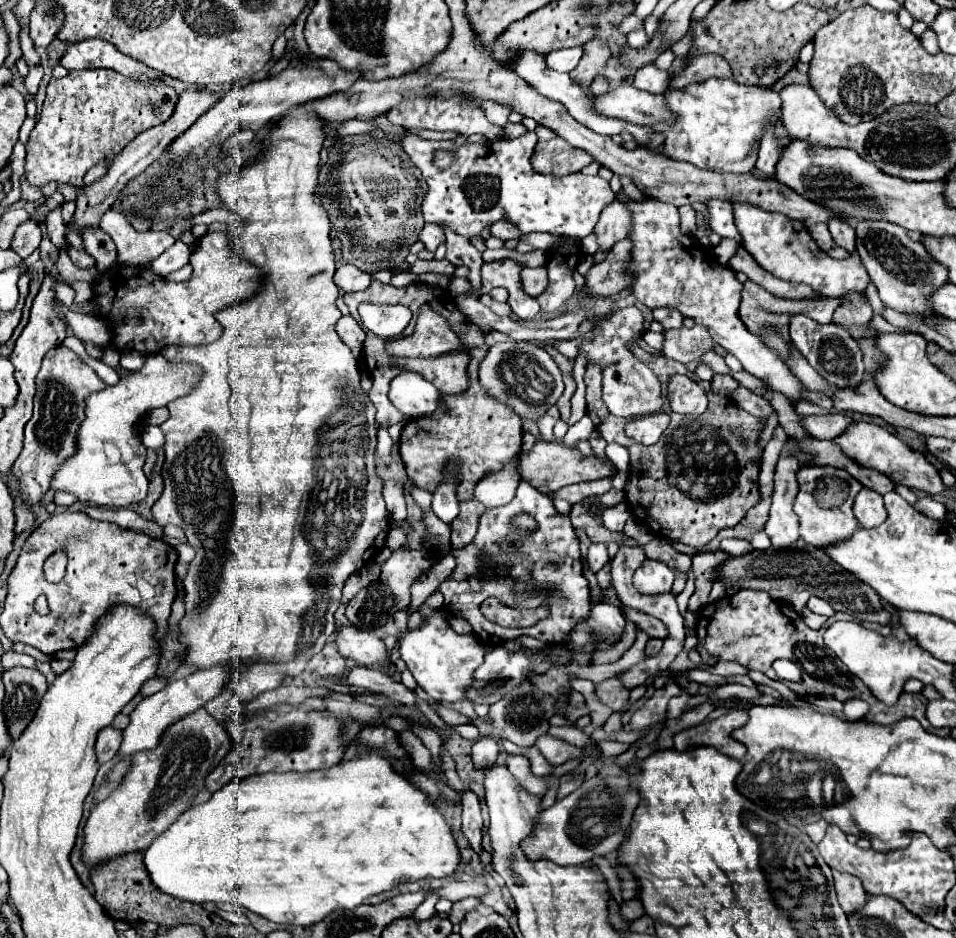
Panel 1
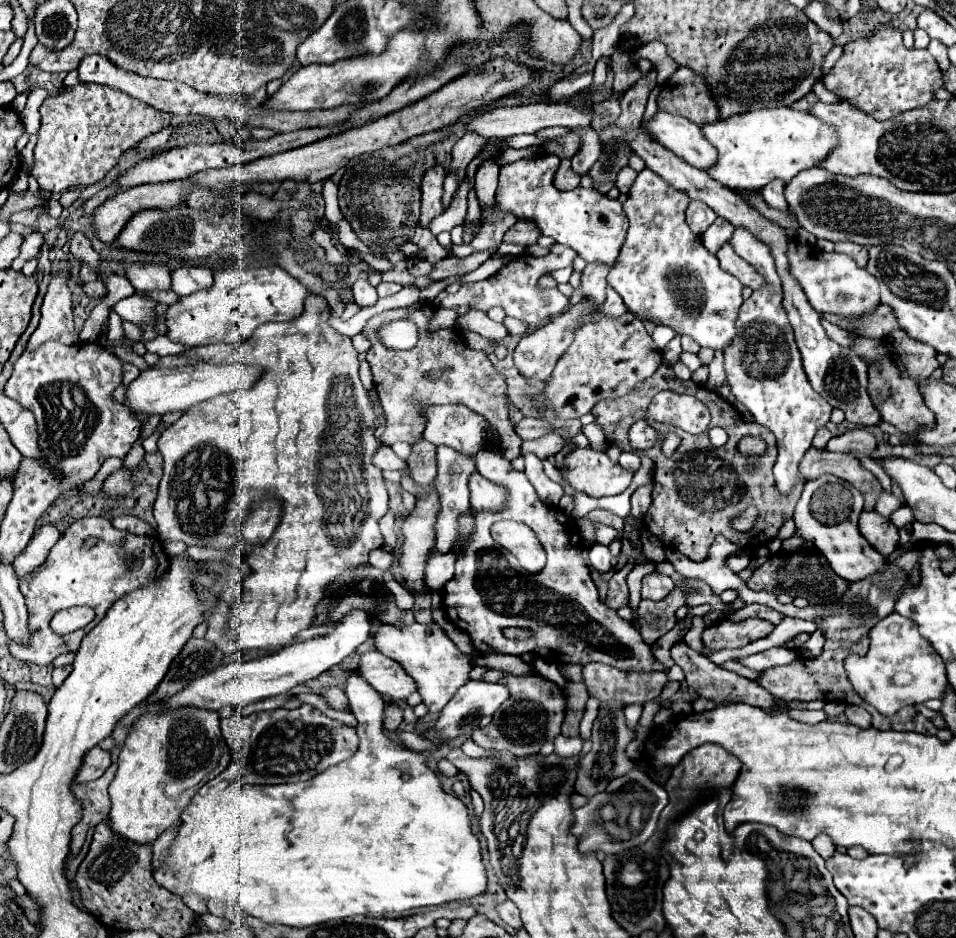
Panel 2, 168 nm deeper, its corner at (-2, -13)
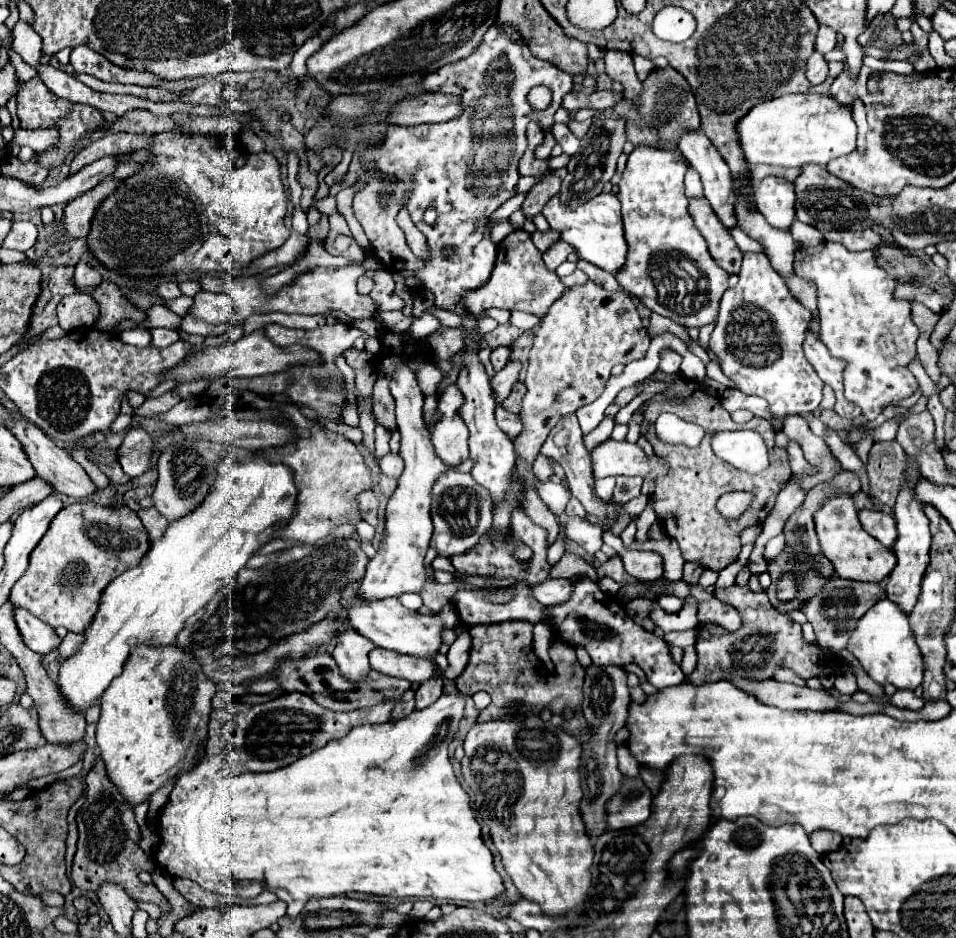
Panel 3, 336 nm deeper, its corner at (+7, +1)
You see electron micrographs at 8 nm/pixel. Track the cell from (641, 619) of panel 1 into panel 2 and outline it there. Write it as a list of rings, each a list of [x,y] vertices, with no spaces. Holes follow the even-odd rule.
[[[680,642],[680,644],[674,644],[672,646],[672,658],[674,662],[684,670],[684,676],[686,676],[686,684],[690,688],[690,696],[692,696],[692,708],[696,712],[700,710],[706,710],[706,708],[712,708],[716,704],[730,704],[730,702],[736,702],[736,700],[742,700],[744,704],[750,704],[750,706],[758,706],[758,708],[778,708],[780,712],[786,712],[788,706],[786,704],[778,704],[774,700],[774,696],[764,690],[758,682],[752,682],[748,678],[742,678],[734,672],[728,672],[716,664],[712,664],[706,656],[698,654],[696,650],[692,650],[688,644]]]

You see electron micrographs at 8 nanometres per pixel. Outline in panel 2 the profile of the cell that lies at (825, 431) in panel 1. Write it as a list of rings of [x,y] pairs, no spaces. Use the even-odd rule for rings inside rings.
[[[848,430],[842,436],[836,436],[828,442],[828,450],[834,452],[846,452],[846,454],[854,454],[854,452],[862,452],[866,456],[870,456],[876,450],[878,442],[874,438],[874,434],[870,434],[868,430]]]

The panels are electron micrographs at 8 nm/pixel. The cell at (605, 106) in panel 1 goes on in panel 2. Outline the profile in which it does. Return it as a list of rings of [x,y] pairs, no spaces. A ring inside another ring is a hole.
[[[656,112],[646,126],[662,146],[672,150],[690,166],[698,170],[708,170],[716,166],[716,148],[708,144],[700,126],[692,124],[690,120],[684,120],[682,116]]]

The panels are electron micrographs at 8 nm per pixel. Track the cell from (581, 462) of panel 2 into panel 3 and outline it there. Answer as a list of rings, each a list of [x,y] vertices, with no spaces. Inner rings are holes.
[[[605,440],[591,450],[593,478],[601,480],[607,476],[641,476],[657,478],[667,472],[667,464],[657,456],[647,458],[637,444]]]

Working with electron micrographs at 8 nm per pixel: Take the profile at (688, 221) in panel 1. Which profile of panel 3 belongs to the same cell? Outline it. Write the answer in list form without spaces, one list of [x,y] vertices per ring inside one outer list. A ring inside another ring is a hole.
[[[689,168],[687,174],[685,174],[685,194],[687,194],[689,200],[691,198],[705,198],[701,178],[699,178],[699,174],[693,168]]]

